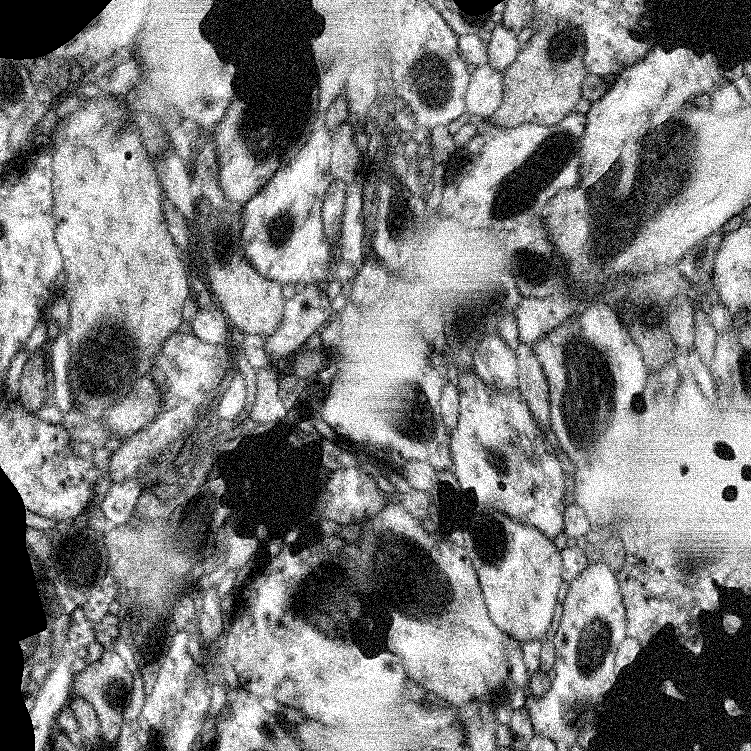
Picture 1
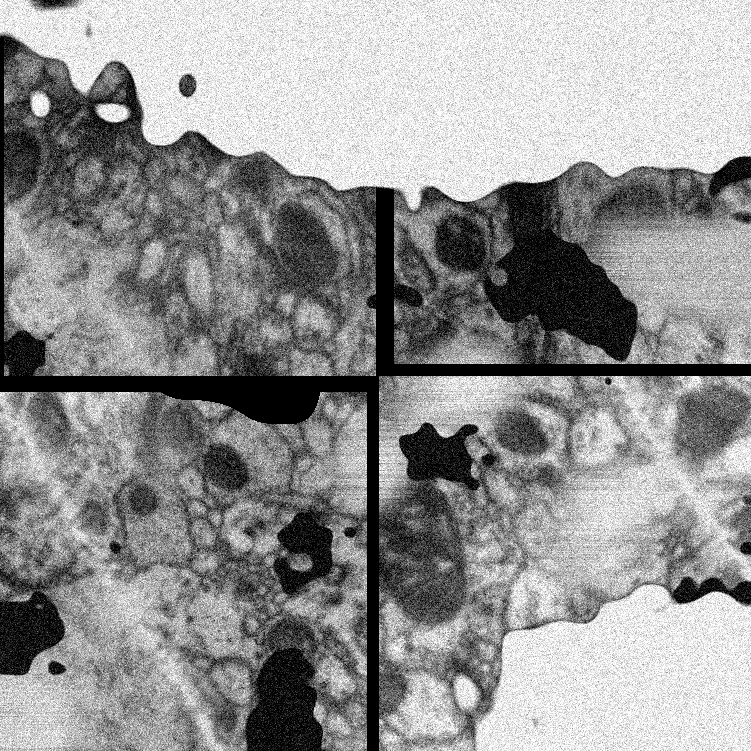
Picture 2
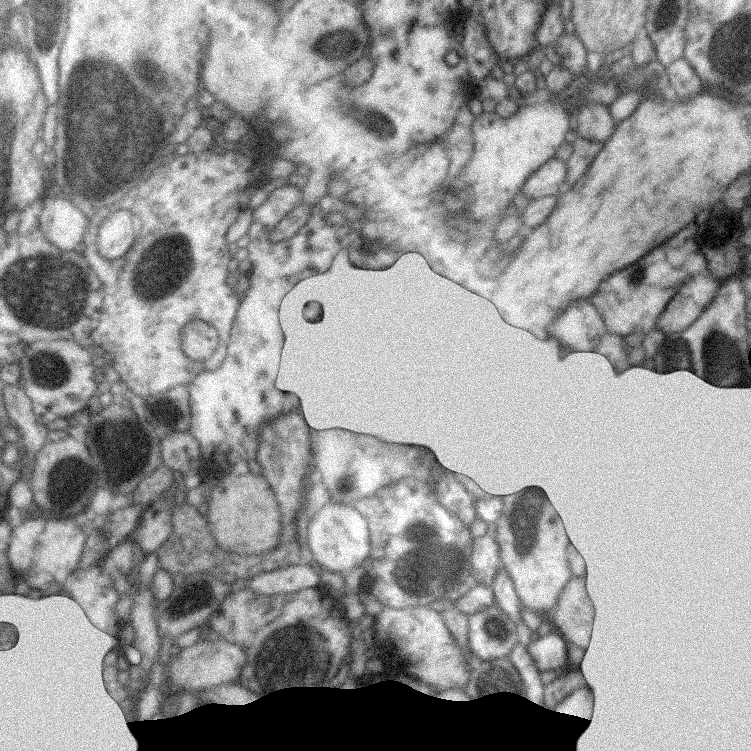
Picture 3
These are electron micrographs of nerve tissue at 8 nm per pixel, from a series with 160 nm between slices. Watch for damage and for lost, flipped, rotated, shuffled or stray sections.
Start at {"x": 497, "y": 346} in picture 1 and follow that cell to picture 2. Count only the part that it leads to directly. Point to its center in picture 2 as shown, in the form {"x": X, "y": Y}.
{"x": 598, "y": 436}

